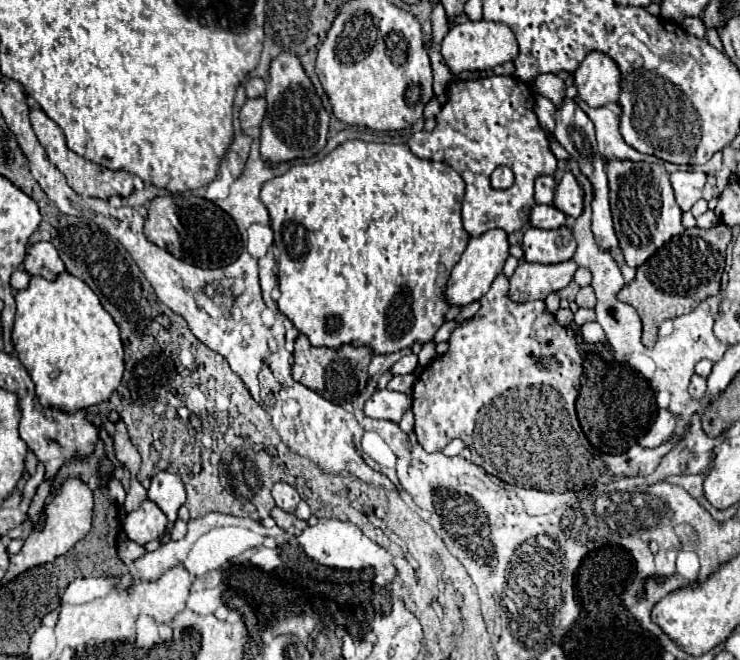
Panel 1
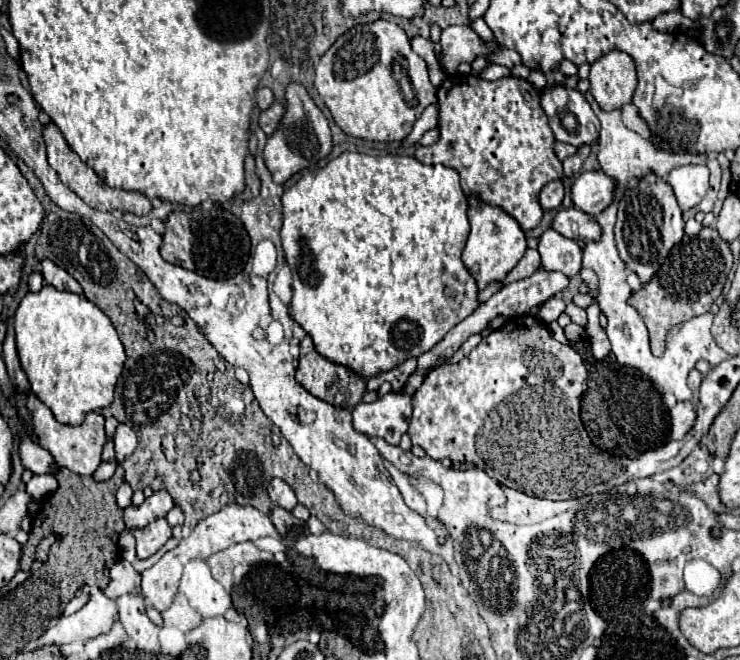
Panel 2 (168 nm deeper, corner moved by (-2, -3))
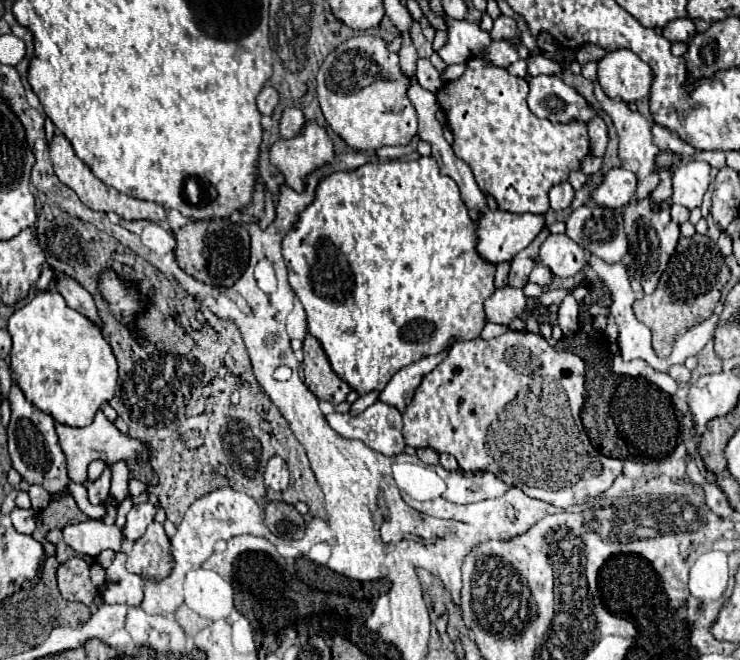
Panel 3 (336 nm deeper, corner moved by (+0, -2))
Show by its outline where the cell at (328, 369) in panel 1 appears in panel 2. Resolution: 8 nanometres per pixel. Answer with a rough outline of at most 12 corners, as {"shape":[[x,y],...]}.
{"shape":[[301,340],[297,382],[313,396],[353,408],[365,380]]}

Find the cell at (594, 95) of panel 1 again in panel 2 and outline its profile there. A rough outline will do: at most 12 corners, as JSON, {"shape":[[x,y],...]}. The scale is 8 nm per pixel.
{"shape":[[609,52],[591,64],[591,94],[603,110],[629,104],[637,68]]}

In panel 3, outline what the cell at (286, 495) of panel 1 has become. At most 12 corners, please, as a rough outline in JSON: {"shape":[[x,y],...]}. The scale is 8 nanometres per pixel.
{"shape":[[271,457],[265,469],[265,487],[285,493],[289,471],[281,457]]}

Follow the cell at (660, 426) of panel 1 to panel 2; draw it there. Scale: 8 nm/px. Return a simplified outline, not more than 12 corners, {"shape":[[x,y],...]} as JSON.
{"shape":[[697,402],[671,408],[671,440],[683,438],[695,424]]}

